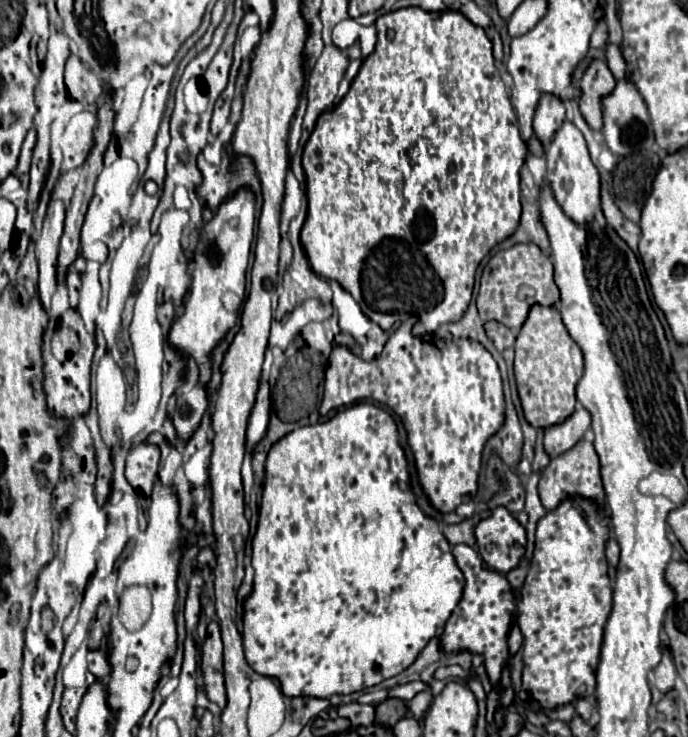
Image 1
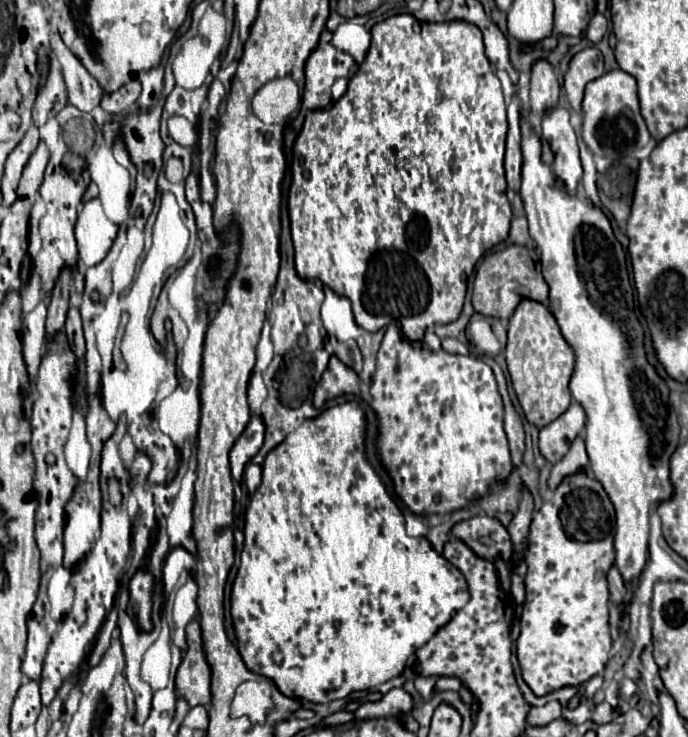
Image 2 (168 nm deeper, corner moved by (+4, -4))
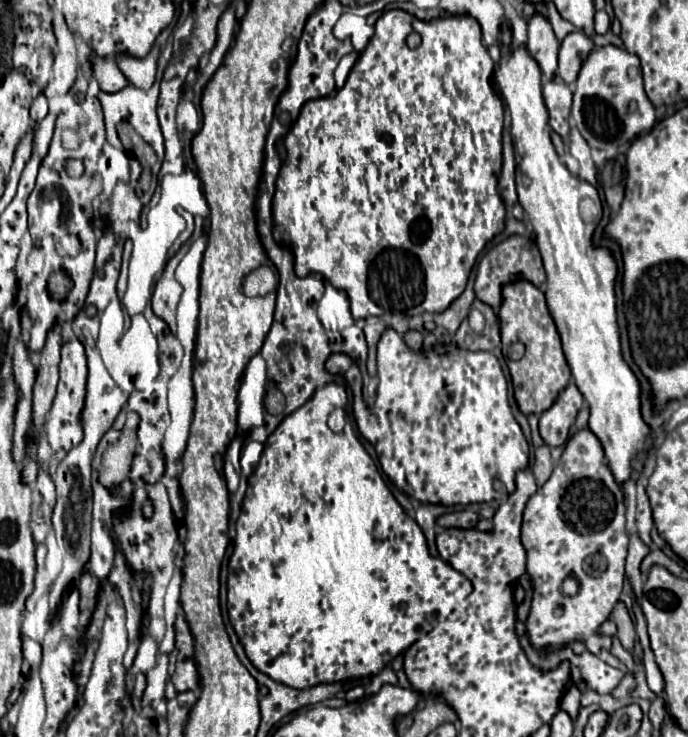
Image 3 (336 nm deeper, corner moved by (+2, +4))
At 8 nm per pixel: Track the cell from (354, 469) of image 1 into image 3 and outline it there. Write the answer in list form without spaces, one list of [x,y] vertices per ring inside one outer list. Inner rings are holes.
[[[334,382],[318,388],[312,398],[300,406],[296,412],[288,414],[278,428],[268,436],[264,442],[264,452],[260,456],[258,466],[254,468],[252,476],[248,478],[248,490],[242,500],[242,512],[236,522],[236,538],[234,538],[234,552],[228,562],[227,579],[227,605],[230,622],[234,626],[234,632],[244,646],[244,652],[248,660],[258,668],[260,672],[268,674],[272,680],[280,684],[288,684],[290,688],[310,688],[312,684],[322,682],[342,682],[342,680],[356,680],[356,678],[368,678],[372,674],[378,674],[386,664],[392,662],[394,656],[408,650],[420,636],[428,634],[438,622],[444,622],[448,614],[454,610],[456,604],[460,604],[470,592],[472,584],[466,576],[456,572],[450,564],[444,564],[440,558],[432,558],[428,554],[426,538],[420,530],[420,526],[410,520],[400,504],[394,500],[392,492],[388,490],[384,478],[380,476],[374,460],[362,446],[360,438],[356,436],[350,422],[346,422],[344,430],[340,434],[334,434],[328,428],[328,416],[336,408],[346,408],[348,396],[346,388],[338,386]]]

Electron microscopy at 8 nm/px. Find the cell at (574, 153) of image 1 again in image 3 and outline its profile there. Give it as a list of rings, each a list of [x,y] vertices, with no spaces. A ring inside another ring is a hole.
[[[550,80],[542,88],[546,108],[550,112],[550,126],[554,132],[558,132],[564,142],[568,140],[568,116],[570,116],[570,106],[572,106],[572,92],[568,84],[560,80]]]

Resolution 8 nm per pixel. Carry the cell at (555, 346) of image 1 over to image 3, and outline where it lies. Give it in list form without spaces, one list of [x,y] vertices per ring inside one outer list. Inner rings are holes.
[[[516,280],[504,284],[502,304],[498,310],[498,324],[500,324],[500,338],[504,352],[508,352],[508,348],[514,342],[522,342],[526,346],[526,354],[520,360],[516,362],[508,360],[516,404],[524,414],[542,414],[552,406],[558,392],[564,390],[570,380],[570,368],[566,364],[560,336],[546,308],[542,290],[528,280]]]

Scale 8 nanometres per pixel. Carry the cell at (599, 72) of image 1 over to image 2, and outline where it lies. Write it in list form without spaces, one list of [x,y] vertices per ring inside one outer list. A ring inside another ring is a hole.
[[[594,46],[578,52],[570,60],[570,68],[564,78],[564,90],[566,90],[566,98],[568,98],[574,112],[582,112],[586,84],[604,76],[604,74],[606,74],[606,70],[604,70],[602,54]]]

